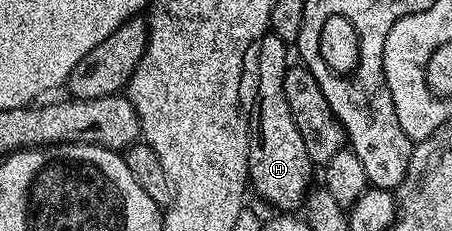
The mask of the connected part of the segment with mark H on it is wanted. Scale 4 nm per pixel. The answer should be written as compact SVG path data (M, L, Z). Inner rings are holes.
M268 35L259 42L253 57L253 65L255 61L255 69L259 72L259 78L255 81L255 110L249 113L249 181L254 192L256 189L279 211L298 210L313 185L313 163L309 159L309 151L305 151L301 131L297 131L297 123L293 123L293 111L289 111L289 103L285 99L285 75L289 68L287 49L288 42L274 35Z

